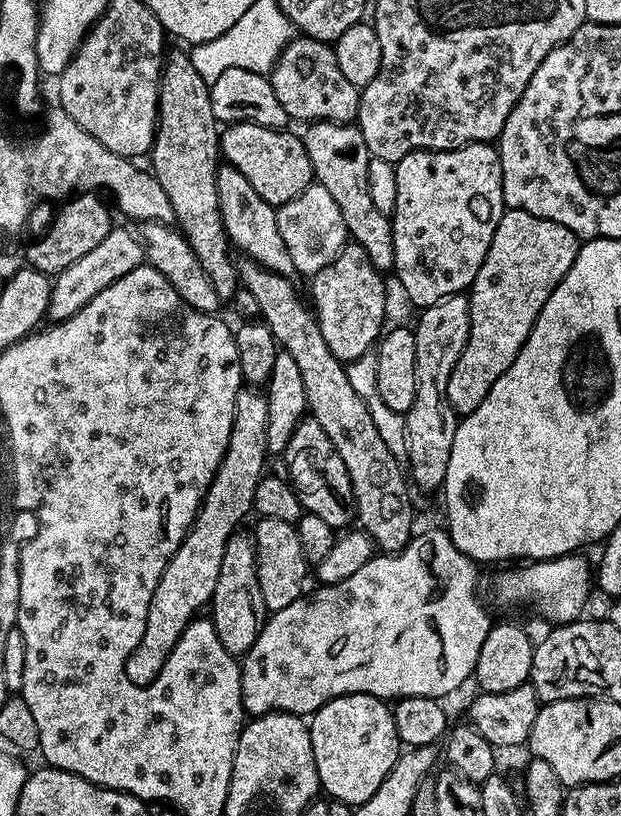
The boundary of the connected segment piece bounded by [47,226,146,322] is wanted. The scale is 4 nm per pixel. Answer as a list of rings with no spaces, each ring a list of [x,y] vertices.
[[[113,226],[110,234],[106,234],[106,238],[102,238],[94,250],[89,250],[84,257],[78,258],[78,262],[66,266],[66,270],[55,273],[47,319],[52,322],[69,320],[90,302],[90,298],[94,298],[94,294],[102,294],[106,286],[130,274],[130,270],[141,267],[145,260],[144,241],[139,235],[135,231],[127,232],[120,226]]]

